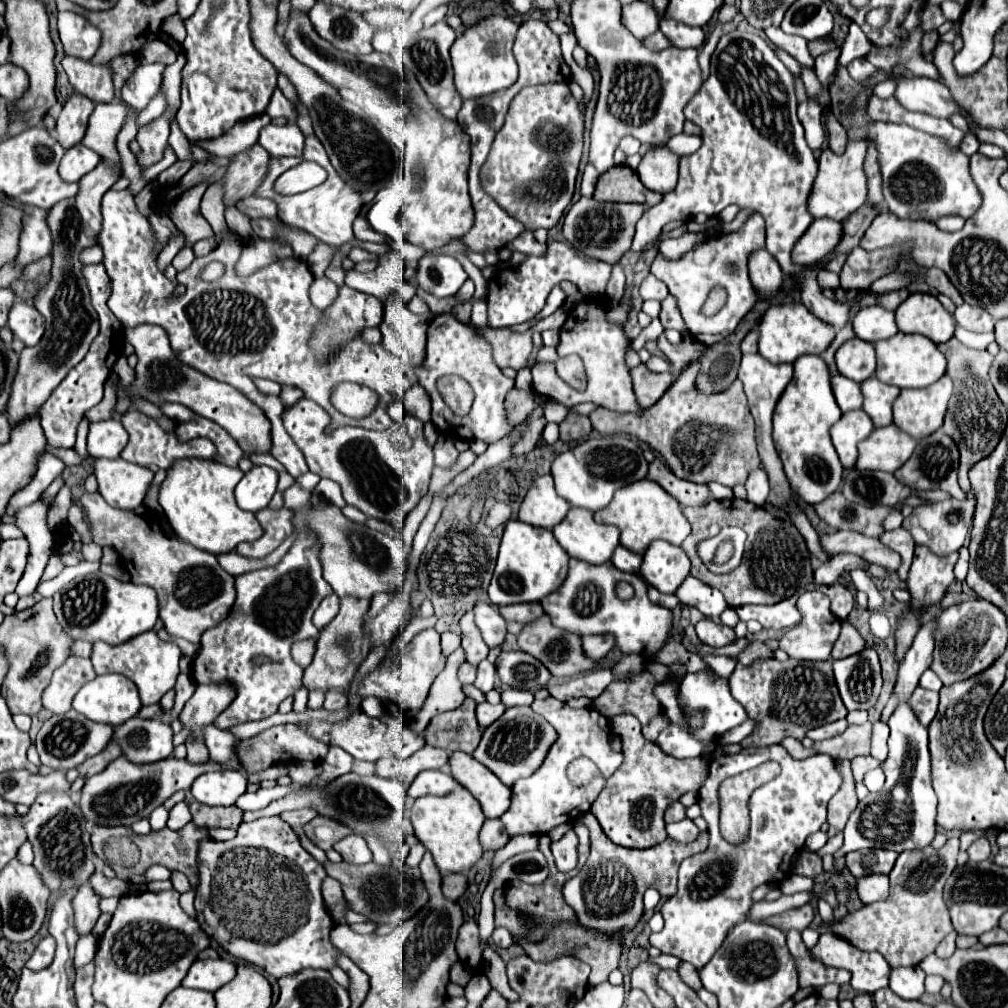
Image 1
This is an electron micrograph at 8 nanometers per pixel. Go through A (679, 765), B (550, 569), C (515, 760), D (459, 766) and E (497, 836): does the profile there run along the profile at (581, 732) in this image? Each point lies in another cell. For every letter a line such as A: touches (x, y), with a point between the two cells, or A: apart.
A: touches (608, 778)
B: apart
C: touches (549, 746)
D: touches (509, 803)
E: touches (505, 827)

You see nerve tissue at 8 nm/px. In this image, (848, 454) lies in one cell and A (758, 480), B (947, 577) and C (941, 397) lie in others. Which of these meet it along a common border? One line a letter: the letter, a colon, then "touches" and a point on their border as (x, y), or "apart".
A: apart
B: apart
C: apart

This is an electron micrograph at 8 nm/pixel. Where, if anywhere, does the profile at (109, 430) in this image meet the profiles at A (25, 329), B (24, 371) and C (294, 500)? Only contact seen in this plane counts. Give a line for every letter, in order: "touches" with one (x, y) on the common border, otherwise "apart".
A: apart
B: apart
C: apart

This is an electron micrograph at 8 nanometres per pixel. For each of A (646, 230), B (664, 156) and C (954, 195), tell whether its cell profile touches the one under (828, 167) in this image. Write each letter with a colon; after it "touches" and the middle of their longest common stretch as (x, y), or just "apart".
A: touches (812, 189)
B: apart
C: touches (858, 141)

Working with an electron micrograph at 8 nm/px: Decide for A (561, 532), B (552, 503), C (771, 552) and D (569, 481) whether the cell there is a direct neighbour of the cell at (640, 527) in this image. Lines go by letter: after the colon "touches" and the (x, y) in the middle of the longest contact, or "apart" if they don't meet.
A: touches (608, 524)
B: apart
C: touches (689, 525)
D: touches (618, 490)

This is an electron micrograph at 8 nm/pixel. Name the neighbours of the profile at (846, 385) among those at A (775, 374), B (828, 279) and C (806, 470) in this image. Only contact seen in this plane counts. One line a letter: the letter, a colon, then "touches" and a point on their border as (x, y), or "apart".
A: apart
B: apart
C: touches (834, 395)

